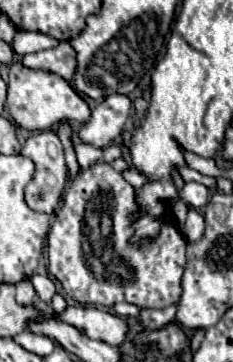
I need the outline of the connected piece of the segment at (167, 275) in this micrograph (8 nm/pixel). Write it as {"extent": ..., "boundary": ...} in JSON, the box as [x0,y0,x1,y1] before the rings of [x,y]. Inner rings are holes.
{"extent":[48,161,188,309],"boundary":[[[102,161],[94,163],[92,167],[80,171],[78,177],[66,187],[66,191],[64,191],[64,207],[58,211],[56,221],[54,221],[54,225],[52,225],[52,231],[48,233],[48,257],[50,257],[48,271],[50,271],[50,273],[52,273],[52,275],[64,285],[64,291],[66,291],[74,301],[78,301],[78,303],[82,303],[82,305],[104,305],[104,307],[110,307],[110,305],[114,305],[114,303],[124,301],[124,303],[132,303],[132,305],[136,305],[138,309],[164,309],[164,307],[174,305],[174,303],[178,301],[178,297],[180,297],[180,277],[182,277],[182,271],[184,271],[186,245],[188,245],[188,243],[186,243],[182,231],[178,229],[178,225],[176,225],[172,213],[164,213],[164,215],[160,217],[162,225],[160,225],[160,231],[156,233],[156,237],[134,243],[134,241],[132,241],[134,235],[136,235],[134,219],[140,217],[140,215],[142,215],[142,207],[138,205],[136,189],[134,189],[134,187],[132,187],[132,185],[130,185],[130,183],[128,183],[128,181],[126,181],[126,179],[124,179],[124,177],[112,167],[112,165],[108,165],[108,163],[102,163]]]}

